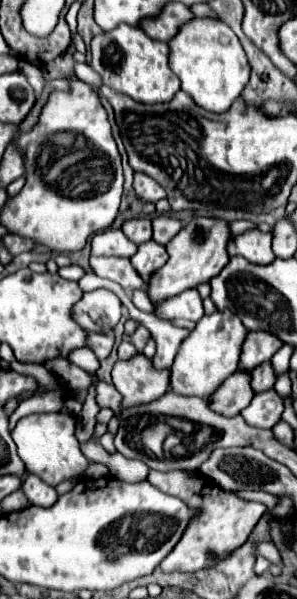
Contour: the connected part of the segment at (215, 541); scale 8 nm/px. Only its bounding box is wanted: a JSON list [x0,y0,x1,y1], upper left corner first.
[147,470,267,572]

